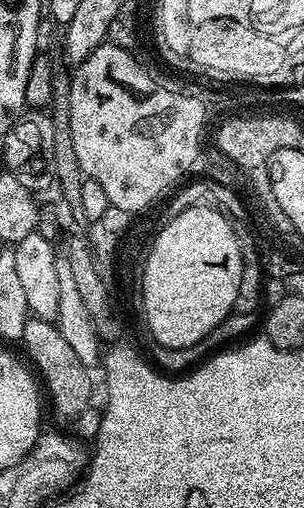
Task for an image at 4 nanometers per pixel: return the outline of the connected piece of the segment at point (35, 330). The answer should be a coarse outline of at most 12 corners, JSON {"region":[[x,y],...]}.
{"region":[[28,318],[21,343],[69,419],[88,410],[90,372],[56,324]]}

